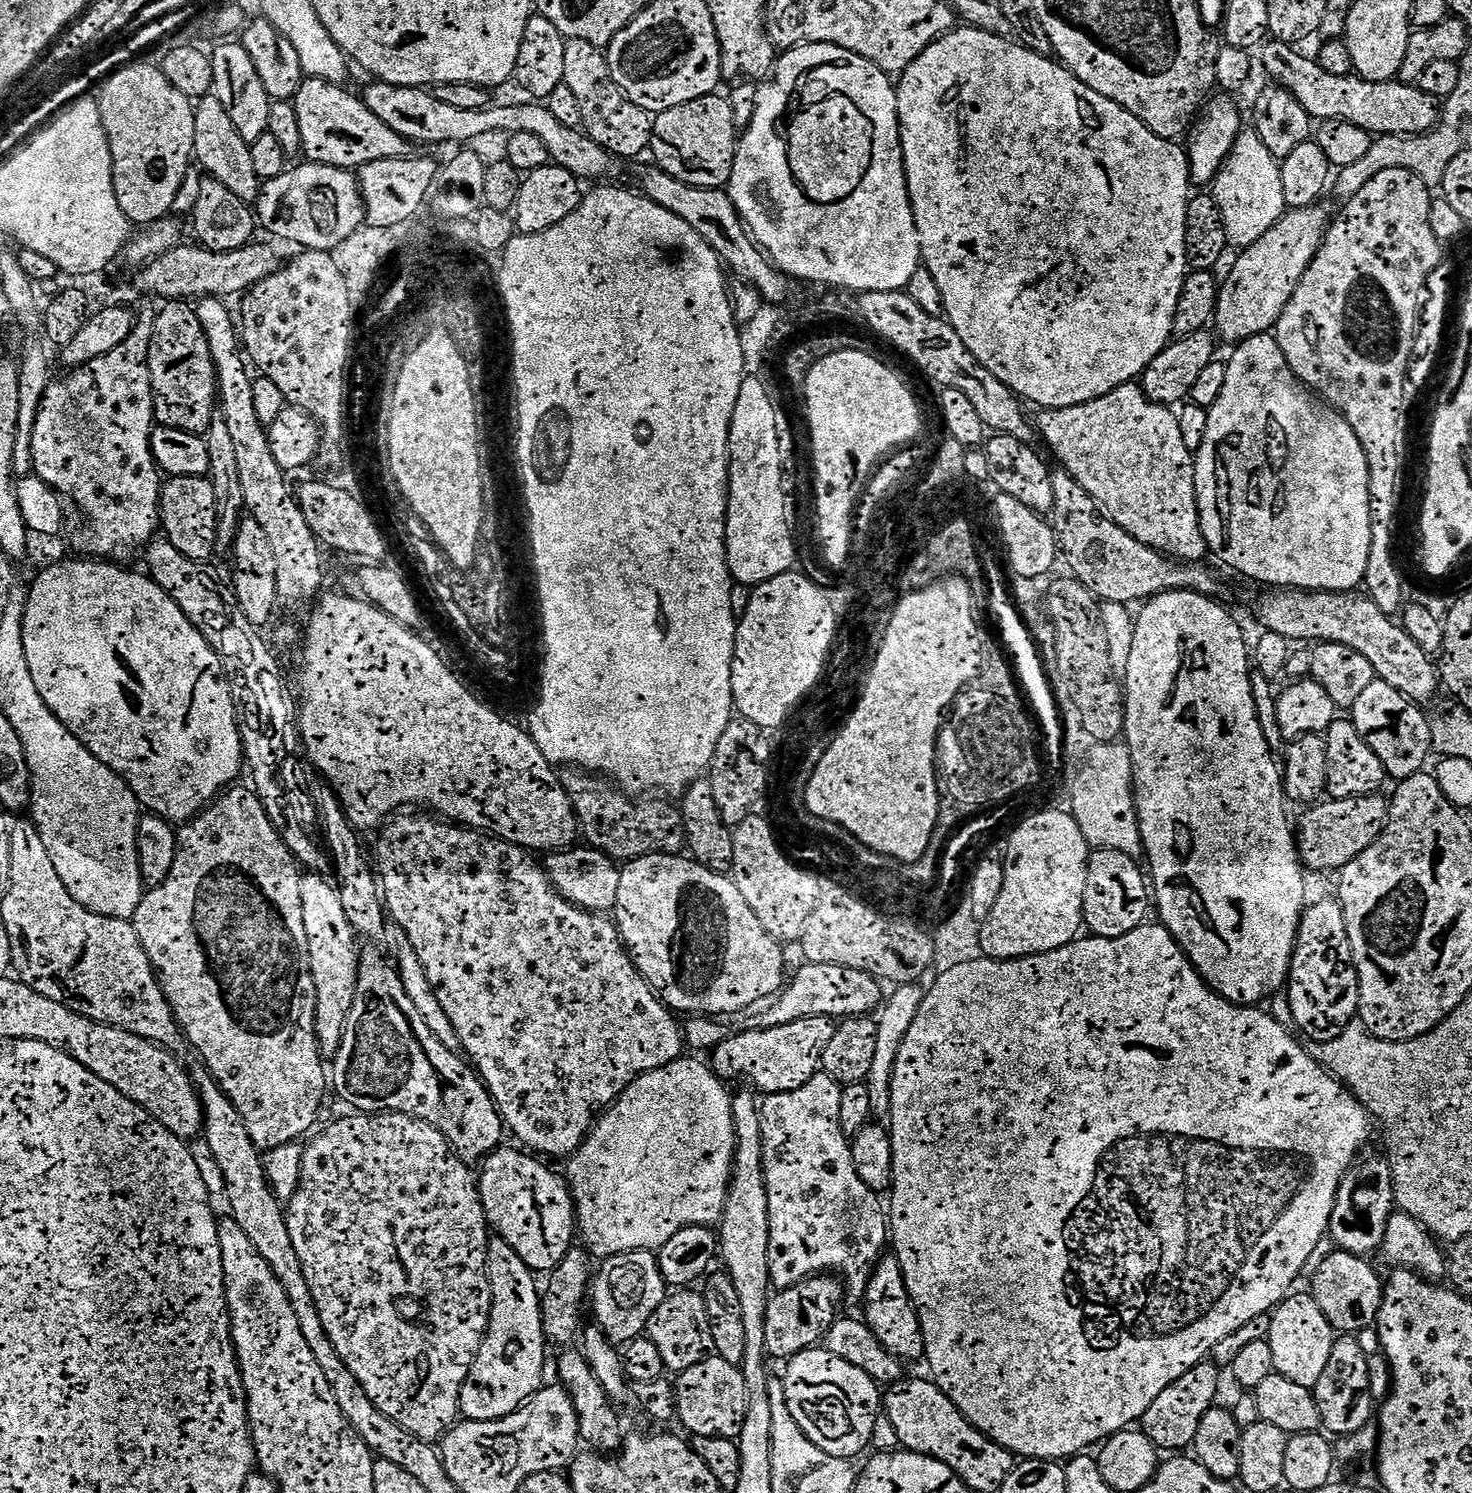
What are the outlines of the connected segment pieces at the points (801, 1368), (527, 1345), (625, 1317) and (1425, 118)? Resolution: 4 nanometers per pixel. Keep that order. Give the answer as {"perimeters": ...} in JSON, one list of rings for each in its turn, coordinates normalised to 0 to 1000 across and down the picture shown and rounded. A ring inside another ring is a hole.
{"perimeters":[[[[559,902],[549,903],[546,906],[543,906],[537,911],[535,912],[533,919],[533,925],[531,929],[533,936],[537,942],[537,947],[539,952],[561,974],[569,975],[575,979],[578,979],[579,975],[584,973],[590,972],[594,960],[594,952],[599,948],[599,932],[598,935],[599,928],[592,924],[592,922],[583,915],[578,914],[571,908],[567,908]]],[[[334,829],[332,831],[332,855],[334,862],[334,879],[332,883],[332,893],[329,900],[323,908],[322,915],[314,928],[313,944],[315,951],[340,951],[358,940],[367,932],[370,924],[370,889],[367,879],[368,863],[364,863],[365,855],[349,840],[348,835],[341,830]]],[[[442,838],[423,839],[421,841],[416,841],[412,845],[410,850],[406,851],[404,855],[404,859],[401,863],[401,876],[405,878],[404,886],[406,887],[414,898],[419,902],[426,902],[433,896],[438,894],[440,886],[443,881],[450,875],[452,867],[452,858],[448,850],[446,842]]],[[[861,28],[858,30],[861,34],[861,43],[864,43],[864,48],[870,48],[878,59],[880,59],[878,64],[887,72],[892,81],[914,80],[930,90],[937,91],[963,91],[971,89],[979,80],[979,73],[976,73],[975,64],[969,64],[964,62],[964,58],[952,55],[934,56],[930,54],[925,54],[923,51],[907,51],[904,50],[893,40],[888,40],[880,35],[881,33],[876,29]]]]}

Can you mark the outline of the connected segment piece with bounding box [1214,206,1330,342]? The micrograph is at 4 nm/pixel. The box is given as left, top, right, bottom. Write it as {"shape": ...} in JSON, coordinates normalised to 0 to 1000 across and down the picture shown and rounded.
{"shape":[[[897,138],[876,141],[860,157],[855,159],[855,162],[852,162],[840,171],[842,172],[840,173],[837,183],[830,188],[829,200],[826,203],[825,220],[829,222],[830,227],[842,229],[848,228],[850,225],[858,225],[866,220],[868,216],[870,215],[870,211],[874,208],[879,196],[882,195],[884,186],[889,183],[889,177],[891,176],[897,167],[897,164],[899,163],[903,150],[904,147],[902,147]]]}

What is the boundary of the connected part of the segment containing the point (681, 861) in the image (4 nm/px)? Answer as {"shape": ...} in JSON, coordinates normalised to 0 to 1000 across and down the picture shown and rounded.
{"shape":[[[449,572],[429,577],[421,585],[417,614],[435,650],[460,678],[495,682],[492,681],[505,678],[510,672],[516,673],[516,667],[526,668],[533,661],[533,633],[522,625],[497,586],[482,583],[472,575]]]}

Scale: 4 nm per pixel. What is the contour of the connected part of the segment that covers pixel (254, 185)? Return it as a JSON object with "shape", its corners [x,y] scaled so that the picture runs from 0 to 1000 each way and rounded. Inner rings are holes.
{"shape":[[[146,63],[138,64],[132,68],[132,98],[133,98],[132,104],[135,112],[143,120],[154,125],[154,127],[156,127],[159,133],[164,133],[166,137],[173,137],[174,133],[177,132],[178,121],[173,114],[171,97],[166,95],[164,90],[162,90],[159,82],[156,82],[156,76],[154,76],[154,71],[151,71],[151,68]]]}

